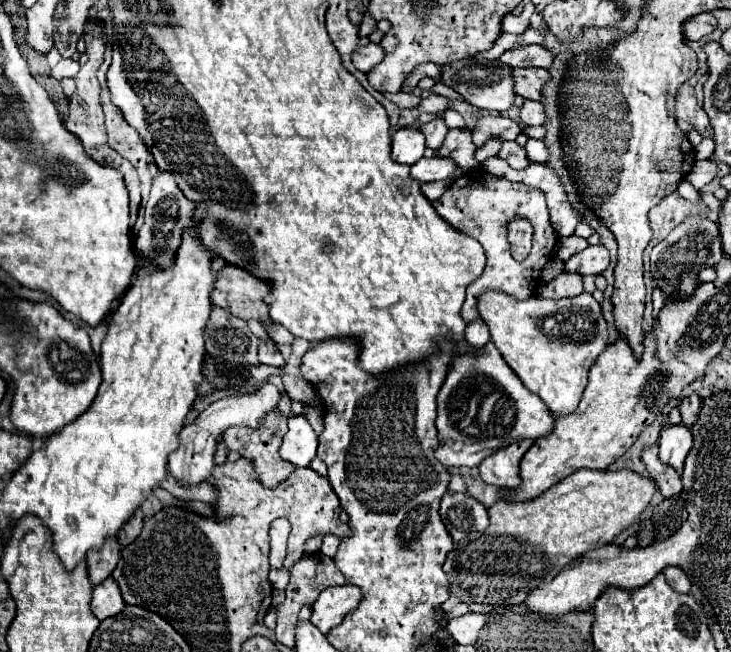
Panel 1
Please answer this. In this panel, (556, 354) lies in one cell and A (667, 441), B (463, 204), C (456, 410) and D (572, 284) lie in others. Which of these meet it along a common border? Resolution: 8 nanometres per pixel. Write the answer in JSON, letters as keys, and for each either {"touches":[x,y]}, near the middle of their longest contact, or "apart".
{"A":"apart","B":{"touches":[504,292]},"C":{"touches":[520,379]},"D":{"touches":[559,298]}}

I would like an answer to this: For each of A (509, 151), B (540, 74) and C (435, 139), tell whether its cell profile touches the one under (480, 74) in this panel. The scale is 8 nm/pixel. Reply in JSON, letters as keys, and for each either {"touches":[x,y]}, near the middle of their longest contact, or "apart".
{"A":"apart","B":{"touches":[511,83]},"C":"apart"}

